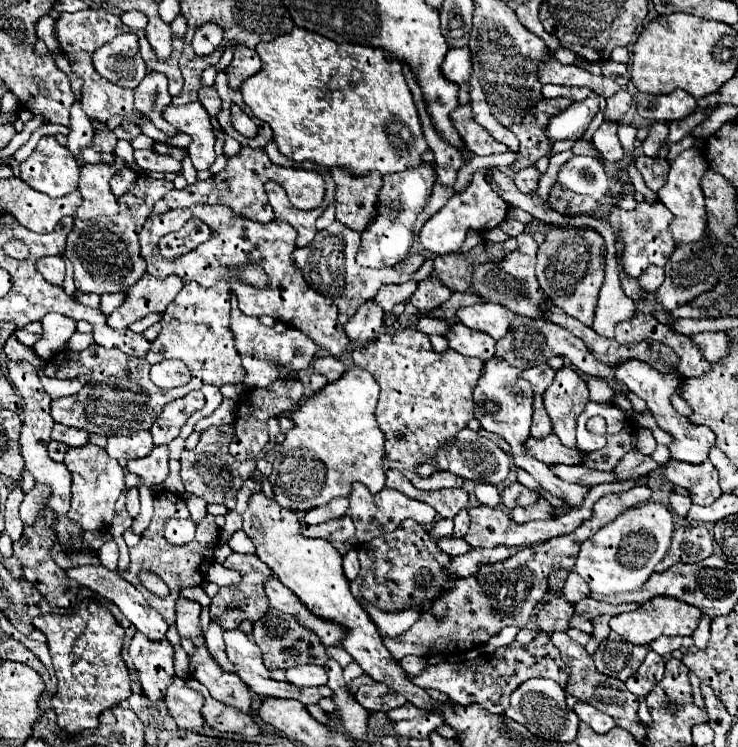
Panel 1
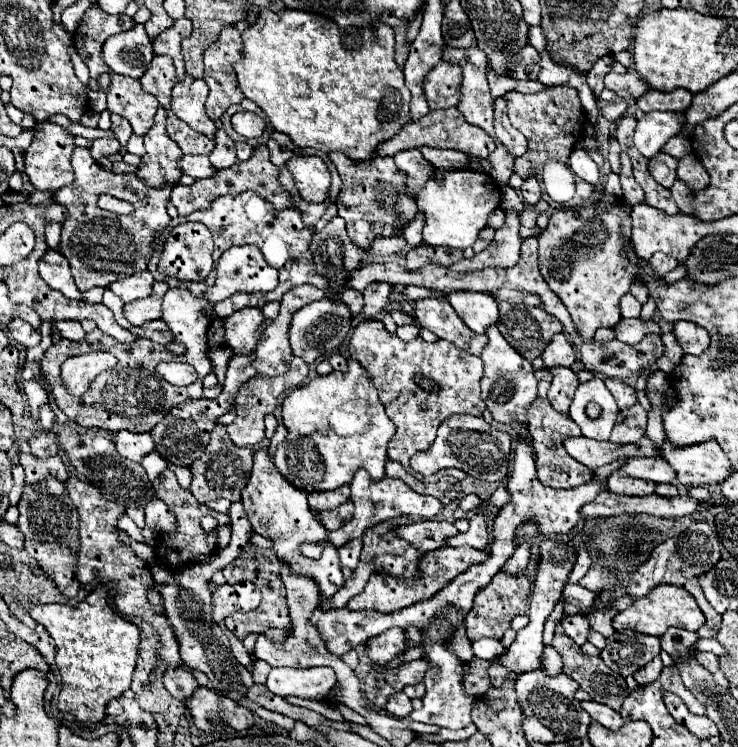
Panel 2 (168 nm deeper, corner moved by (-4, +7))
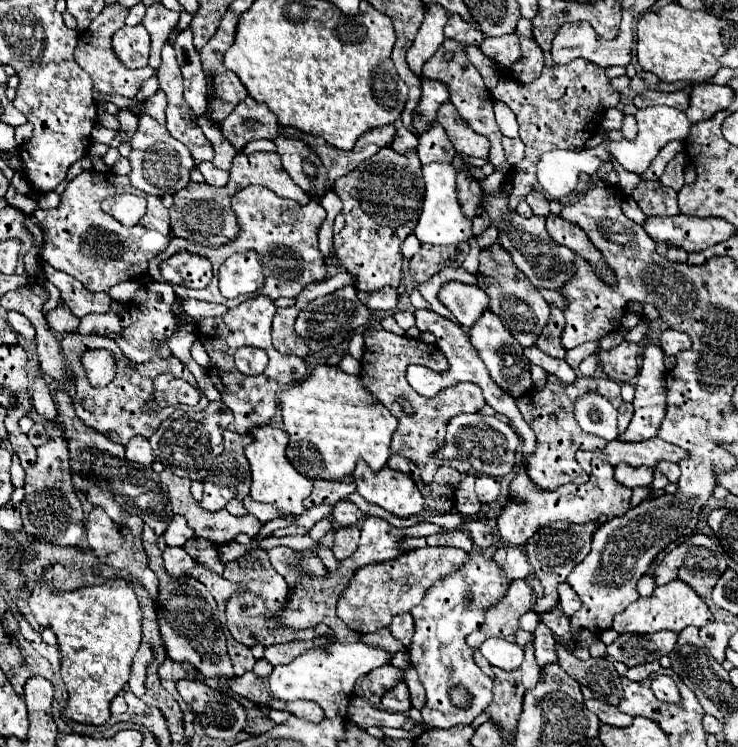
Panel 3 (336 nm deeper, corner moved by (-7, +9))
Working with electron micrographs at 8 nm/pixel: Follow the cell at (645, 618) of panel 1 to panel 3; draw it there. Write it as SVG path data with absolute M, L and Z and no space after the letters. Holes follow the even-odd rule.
M671 582L667 586L657 586L653 596L649 598L639 598L635 600L625 612L617 614L613 620L613 628L623 634L623 632L659 632L659 630L671 630L671 632L681 632L687 626L697 626L703 628L713 620L713 614L709 606L691 590L685 582Z

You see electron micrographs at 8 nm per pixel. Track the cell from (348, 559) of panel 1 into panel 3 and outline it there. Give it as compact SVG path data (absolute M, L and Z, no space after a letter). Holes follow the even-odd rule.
M339 526L335 528L335 542L333 542L333 554L337 560L349 558L359 544L359 528L355 526Z

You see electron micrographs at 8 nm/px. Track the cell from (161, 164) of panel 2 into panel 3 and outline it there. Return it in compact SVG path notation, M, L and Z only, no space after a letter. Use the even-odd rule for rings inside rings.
M157 90L155 96L145 100L143 114L139 116L139 126L137 126L135 138L131 138L131 154L129 154L131 186L137 190L143 190L147 194L155 194L155 196L175 194L177 190L185 188L189 184L189 172L195 166L187 146L181 144L179 140L175 140L167 132L165 108L167 108L167 98L165 98L163 90Z

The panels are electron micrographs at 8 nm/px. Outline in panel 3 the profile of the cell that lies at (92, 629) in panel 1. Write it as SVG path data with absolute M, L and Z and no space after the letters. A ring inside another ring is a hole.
M123 578L73 592L37 584L29 606L37 622L51 628L59 640L61 678L69 690L65 716L83 724L105 724L111 716L109 704L127 684L131 662L141 642L141 608L133 588Z

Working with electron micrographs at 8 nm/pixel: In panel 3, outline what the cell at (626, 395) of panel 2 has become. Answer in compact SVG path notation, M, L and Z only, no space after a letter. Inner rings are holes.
M547 376L547 384L543 390L531 390L523 398L517 400L519 412L523 414L525 422L531 426L531 430L537 436L537 446L533 454L527 456L527 476L535 486L541 490L553 492L569 482L583 484L589 480L589 474L577 464L575 452L577 450L603 450L605 440L595 438L581 430L581 426L575 422L573 410L575 410L575 398L583 392L596 392L610 400L618 409L623 403L621 388L617 382L611 382L607 376L595 376L595 378L579 378L573 384L565 384L555 376Z

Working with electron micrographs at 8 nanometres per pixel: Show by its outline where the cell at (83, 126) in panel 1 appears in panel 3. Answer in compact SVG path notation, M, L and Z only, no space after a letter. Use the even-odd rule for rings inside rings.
M91 170L79 174L61 194L61 204L57 208L37 208L33 216L39 220L45 232L45 246L41 250L43 262L77 278L89 292L107 292L119 282L143 278L147 274L149 260L161 254L171 240L169 210L163 206L161 198L135 190L127 176L117 176L113 172ZM125 192L139 194L147 200L147 212L133 228L121 226L99 206L103 198Z

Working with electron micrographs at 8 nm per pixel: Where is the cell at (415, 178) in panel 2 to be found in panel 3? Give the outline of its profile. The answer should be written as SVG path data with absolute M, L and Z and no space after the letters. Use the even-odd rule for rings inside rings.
M399 118L399 122L393 122L393 126L395 126L395 138L391 142L393 150L397 150L399 154L405 154L409 148L417 148L417 144L419 144L417 136L403 126L401 118Z

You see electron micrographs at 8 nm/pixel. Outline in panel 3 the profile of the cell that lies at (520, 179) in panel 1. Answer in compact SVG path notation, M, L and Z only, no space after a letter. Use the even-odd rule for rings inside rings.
M529 192L525 200L531 206L535 216L547 216L549 214L549 200L541 192Z

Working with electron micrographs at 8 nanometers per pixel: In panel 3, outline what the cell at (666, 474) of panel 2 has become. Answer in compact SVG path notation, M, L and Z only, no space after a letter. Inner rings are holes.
M661 462L657 468L659 468L667 478L669 478L669 482L677 482L677 480L679 480L679 476L681 476L681 470L679 470L679 466L677 466L677 464Z

